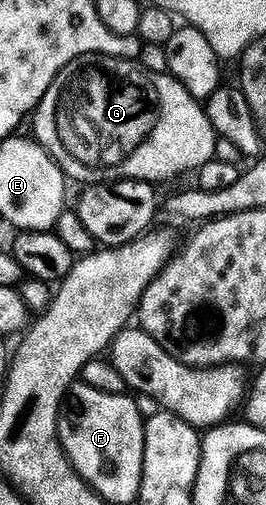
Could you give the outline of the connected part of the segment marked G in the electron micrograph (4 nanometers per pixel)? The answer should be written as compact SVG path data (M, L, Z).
M94 55L80 57L63 67L32 114L32 121L32 136L37 144L49 152L70 182L78 181L81 187L111 181L158 183L188 169L200 171L217 156L219 136L208 118L206 106L168 73L152 73L133 59Z

